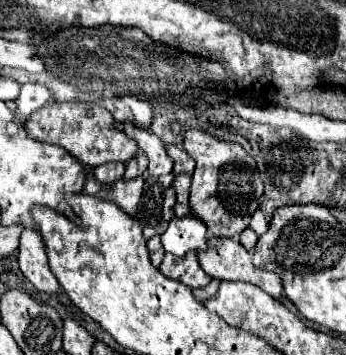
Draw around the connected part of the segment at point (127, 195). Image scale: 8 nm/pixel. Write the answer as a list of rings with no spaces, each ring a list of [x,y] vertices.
[[[87,173],[87,185],[85,185],[85,193],[103,201],[111,201],[115,205],[119,205],[127,215],[135,217],[137,215],[137,205],[141,199],[141,191],[143,191],[143,177],[135,179],[135,181],[117,181],[115,185],[103,187],[95,181],[95,177],[91,173]]]

